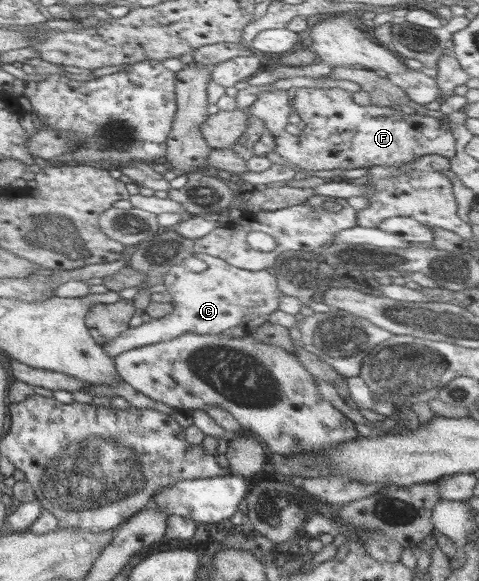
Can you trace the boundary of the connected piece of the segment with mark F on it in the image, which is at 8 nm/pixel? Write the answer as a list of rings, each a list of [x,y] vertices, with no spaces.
[[[296,89],[291,108],[298,114],[306,127],[292,139],[275,143],[273,152],[289,166],[296,166],[298,170],[311,173],[313,171],[328,171],[333,169],[350,170],[370,168],[373,166],[399,167],[424,155],[438,155],[450,160],[455,155],[455,141],[446,124],[432,117],[425,117],[416,112],[414,115],[405,115],[396,107],[379,107],[368,104],[361,106],[353,102],[346,90],[338,89]]]

